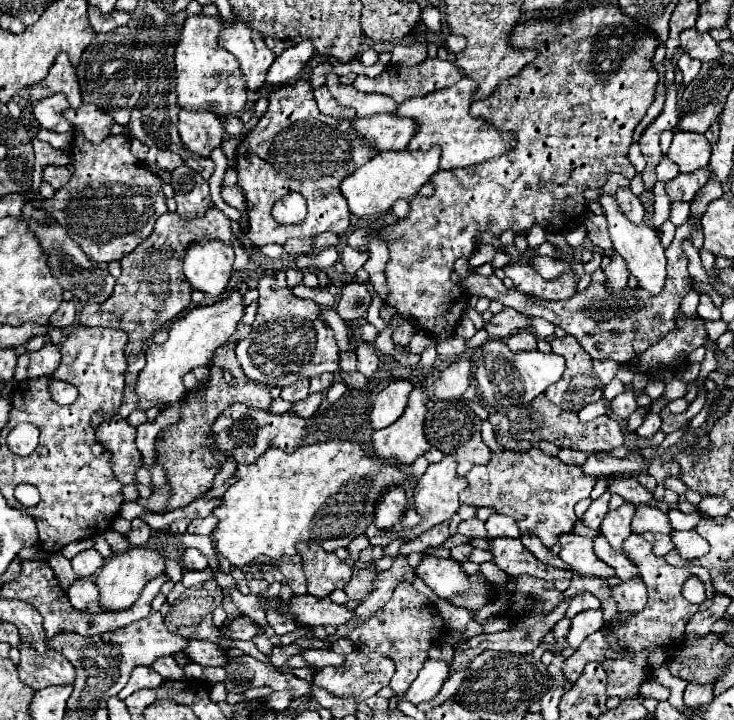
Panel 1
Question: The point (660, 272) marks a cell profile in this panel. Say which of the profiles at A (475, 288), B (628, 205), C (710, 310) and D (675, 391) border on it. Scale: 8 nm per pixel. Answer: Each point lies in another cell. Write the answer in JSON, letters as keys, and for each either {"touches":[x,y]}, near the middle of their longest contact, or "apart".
{"A":{"touches":[664,282]},"B":{"touches":[624,214]},"C":"apart","D":"apart"}

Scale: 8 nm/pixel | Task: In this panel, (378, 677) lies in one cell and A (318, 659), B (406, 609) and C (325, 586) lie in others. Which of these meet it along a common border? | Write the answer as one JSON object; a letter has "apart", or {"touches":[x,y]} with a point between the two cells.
{"A":{"touches":[331,665]},"B":{"touches":[382,655]},"C":"apart"}

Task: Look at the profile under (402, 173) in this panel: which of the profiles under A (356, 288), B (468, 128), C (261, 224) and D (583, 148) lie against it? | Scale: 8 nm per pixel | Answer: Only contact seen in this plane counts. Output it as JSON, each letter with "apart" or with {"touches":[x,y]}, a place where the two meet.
{"A":"apart","B":{"touches":[428,149]},"C":{"touches":[346,177]},"D":{"touches":[433,174]}}

